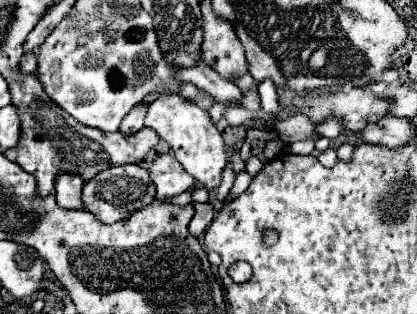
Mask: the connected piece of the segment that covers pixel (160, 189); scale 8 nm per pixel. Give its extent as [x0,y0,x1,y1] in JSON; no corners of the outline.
[148,154,194,198]

